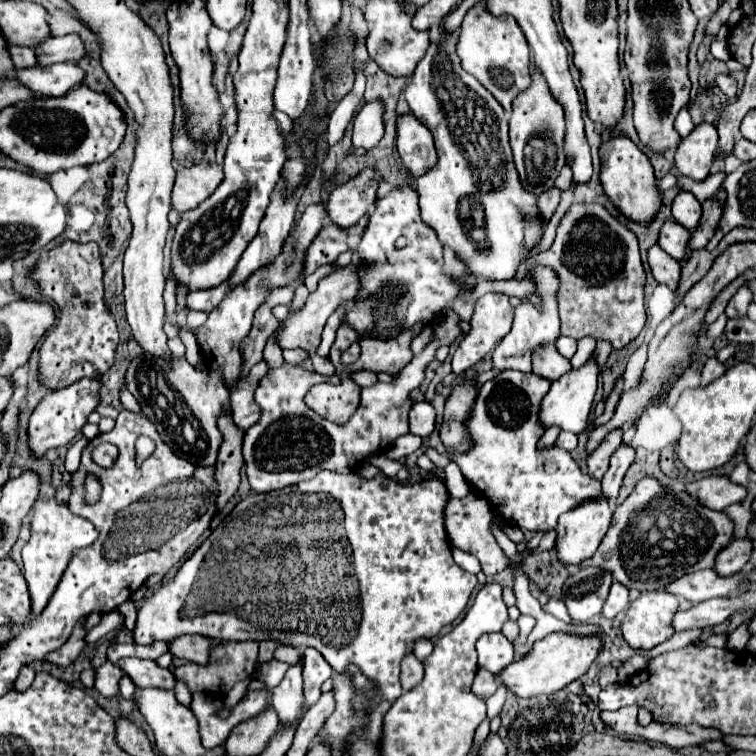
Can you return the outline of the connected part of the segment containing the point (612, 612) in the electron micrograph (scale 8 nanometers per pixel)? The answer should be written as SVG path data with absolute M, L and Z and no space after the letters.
M613 581L611 589L609 589L609 597L607 597L605 605L603 605L603 615L607 619L613 619L617 613L625 611L629 607L629 603L631 603L629 601L629 591L621 583Z

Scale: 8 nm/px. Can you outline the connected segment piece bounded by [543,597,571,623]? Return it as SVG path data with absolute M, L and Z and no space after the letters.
M549 597L549 601L545 603L545 607L543 607L547 613L551 613L551 615L555 615L557 619L561 619L561 621L565 621L565 623L569 623L571 619L569 619L569 615L567 615L567 609L565 609L565 605L563 605L563 601L559 601L559 599L553 599L553 597Z

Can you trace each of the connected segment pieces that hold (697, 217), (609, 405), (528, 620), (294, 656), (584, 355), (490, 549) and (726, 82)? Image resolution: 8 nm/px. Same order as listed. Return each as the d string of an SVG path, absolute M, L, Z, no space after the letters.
M683 191L673 201L673 221L683 225L687 231L695 231L701 223L701 203L693 193Z
M623 379L621 381L617 381L617 385L615 385L615 389L613 389L613 393L609 395L609 399L605 401L605 411L603 411L603 415L597 418L595 421L595 428L600 425L603 425L613 417L613 413L615 413L615 405L617 405L617 401L619 401L619 393L623 391Z
M521 615L519 617L519 629L521 629L521 633L519 633L519 639L513 643L515 645L515 649L519 649L523 643L525 643L525 637L531 633L531 629L535 627L535 619L533 617L527 617L527 615Z
M279 645L279 647L275 649L275 659L285 661L285 663L289 663L289 665L297 663L297 661L301 659L299 655L301 655L299 647L293 647L293 645Z
M584 337L578 340L577 350L573 357L570 359L570 363L573 368L581 367L593 353L596 348L596 341L593 337Z
M469 493L463 499L455 499L451 497L449 505L445 507L445 527L449 533L449 539L453 543L453 547L475 555L481 561L481 571L489 577L495 575L499 571L503 571L509 565L509 557L503 553L503 549L497 545L489 523L493 519L493 511L489 509L489 503L483 497L477 497L477 493Z
M719 73L715 77L715 83L721 91L729 93L729 97L735 97L735 91L737 91L737 81L731 77L731 73Z

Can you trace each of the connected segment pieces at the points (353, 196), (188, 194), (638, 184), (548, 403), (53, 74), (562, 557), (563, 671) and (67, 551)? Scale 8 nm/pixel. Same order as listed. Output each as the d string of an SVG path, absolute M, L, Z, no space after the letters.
M363 169L355 179L337 185L327 199L329 219L341 227L353 227L375 203L377 199L377 173L373 169Z
M199 163L191 167L181 167L175 177L171 191L171 207L179 213L195 209L205 201L215 187L221 183L223 171L217 163Z
M611 135L601 147L601 185L623 217L649 227L663 205L663 191L657 187L647 155L627 137Z
M589 359L581 369L573 369L571 373L565 373L559 381L551 383L551 389L547 391L547 395L541 401L541 409L539 409L539 421L541 425L553 427L557 425L561 431L571 431L571 433L583 433L587 427L587 417L589 417L589 409L597 391L597 375L599 375L599 367L593 359Z
M55 63L55 65L35 65L33 69L19 69L17 79L27 87L33 89L37 95L45 97L61 97L71 87L81 85L85 71L77 63Z
M599 497L595 501L585 501L585 505L579 505L577 509L571 509L569 513L561 515L561 521L557 525L557 545L555 545L559 563L581 565L581 561L589 559L597 551L601 539L605 537L609 523L611 523L611 507L605 497Z
M551 633L545 639L537 641L533 651L521 659L507 665L499 679L517 695L517 697L535 697L541 693L555 693L567 687L571 681L583 677L599 651L603 649L603 639L599 635L569 635L569 633Z
M37 499L33 505L33 519L31 519L31 537L23 547L23 569L25 579L31 591L33 613L39 615L47 605L49 597L57 589L65 567L73 557L73 549L81 549L91 545L97 539L97 529L83 517L73 515L67 505L59 503L57 499Z

